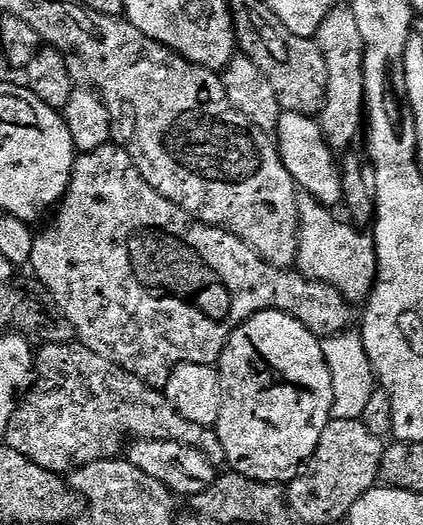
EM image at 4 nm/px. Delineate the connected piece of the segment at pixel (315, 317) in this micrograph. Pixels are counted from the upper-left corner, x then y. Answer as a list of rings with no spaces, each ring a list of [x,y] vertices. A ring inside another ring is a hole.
[[[112,142],[105,144],[99,150],[82,152],[74,159],[73,178],[55,215],[57,217],[54,218],[53,224],[47,225],[42,232],[36,233],[33,253],[29,259],[29,264],[34,272],[32,275],[53,295],[55,302],[61,305],[67,322],[71,322],[71,326],[75,326],[77,340],[80,343],[90,348],[95,354],[107,358],[107,362],[115,362],[115,366],[127,370],[132,376],[138,376],[143,383],[151,385],[152,388],[163,390],[167,386],[169,375],[180,364],[216,365],[225,352],[233,331],[260,312],[287,314],[291,318],[303,322],[307,326],[307,330],[311,330],[318,338],[340,336],[352,329],[349,327],[353,324],[354,305],[346,300],[338,288],[332,288],[330,284],[324,284],[318,280],[309,280],[297,270],[271,266],[257,251],[251,246],[247,246],[247,242],[243,242],[235,234],[196,220],[191,214],[187,214],[182,208],[175,206],[175,202],[171,202],[163,194],[159,194],[159,190],[152,188],[139,174],[135,162]]]

